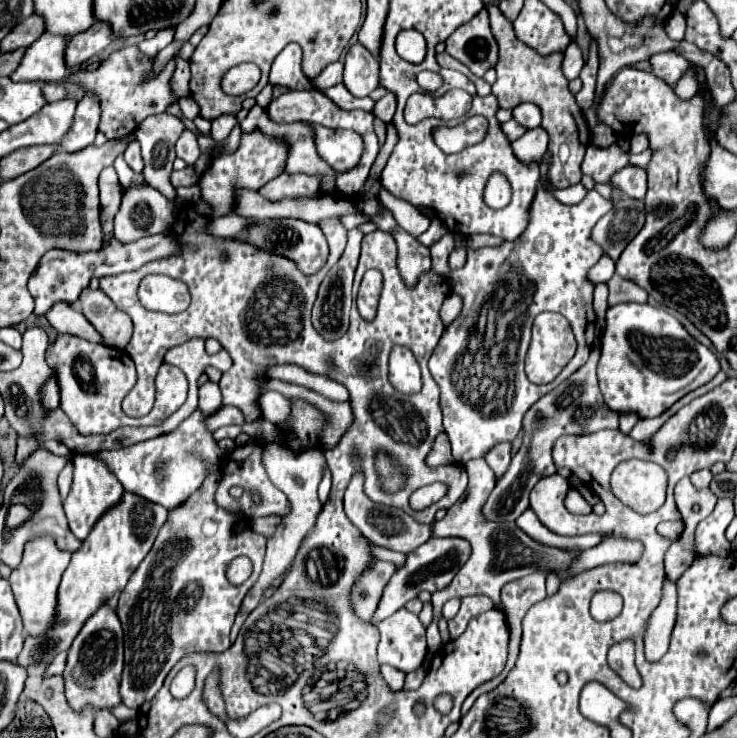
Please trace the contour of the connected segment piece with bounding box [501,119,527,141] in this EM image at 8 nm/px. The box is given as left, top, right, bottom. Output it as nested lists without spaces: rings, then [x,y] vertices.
[[[511,119],[511,121],[507,121],[507,123],[503,123],[501,125],[501,129],[503,129],[503,133],[511,139],[511,141],[515,141],[515,139],[519,139],[527,129],[523,127],[523,125],[519,125],[515,119]]]

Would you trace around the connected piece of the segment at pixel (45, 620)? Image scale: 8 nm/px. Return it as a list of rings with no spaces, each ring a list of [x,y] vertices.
[[[51,537],[31,539],[25,545],[23,561],[19,563],[17,569],[13,569],[9,581],[13,587],[13,595],[21,611],[21,619],[23,619],[27,635],[45,635],[45,631],[53,627],[57,619],[57,587],[61,583],[63,571],[69,565],[69,559],[71,559],[71,553],[57,549]]]

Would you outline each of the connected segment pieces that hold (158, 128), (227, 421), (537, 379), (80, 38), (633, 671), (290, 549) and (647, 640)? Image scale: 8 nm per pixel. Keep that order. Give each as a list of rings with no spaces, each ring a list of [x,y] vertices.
[[[161,113],[147,117],[135,131],[145,163],[141,175],[169,199],[175,199],[175,187],[171,185],[169,177],[175,161],[175,141],[183,129],[185,125],[177,117]]]
[[[223,405],[221,411],[217,411],[215,415],[211,415],[209,419],[205,419],[205,423],[207,423],[209,431],[215,431],[217,427],[223,427],[223,425],[243,425],[245,417],[243,417],[241,409]]]
[[[543,312],[537,315],[533,323],[533,339],[531,347],[525,359],[525,373],[533,383],[549,383],[553,381],[561,369],[569,363],[569,359],[575,355],[575,337],[571,331],[569,321],[556,312]]]
[[[97,21],[93,23],[93,27],[89,27],[89,31],[71,37],[65,49],[65,61],[69,67],[77,63],[85,63],[87,59],[103,51],[111,41],[113,41],[113,29],[105,21]]]
[[[623,641],[621,647],[611,647],[607,653],[607,661],[613,667],[613,671],[617,671],[627,681],[627,685],[631,685],[635,689],[641,685],[641,677],[635,666],[633,641]]]
[[[265,443],[263,445],[263,467],[265,467],[267,477],[271,479],[271,483],[287,495],[287,499],[291,503],[291,509],[281,519],[281,525],[277,527],[277,531],[273,533],[273,537],[267,539],[267,553],[265,553],[265,561],[263,561],[263,571],[261,571],[257,583],[251,587],[251,591],[245,595],[245,599],[241,603],[230,632],[230,641],[232,643],[237,638],[243,623],[247,619],[247,615],[259,605],[263,589],[277,575],[281,575],[283,569],[295,559],[295,553],[297,553],[301,541],[311,533],[313,523],[315,523],[315,519],[317,519],[317,515],[321,511],[321,503],[317,499],[317,487],[321,483],[321,471],[327,469],[327,463],[325,463],[325,457],[323,455],[313,455],[313,449],[311,451],[305,451],[305,453],[295,453],[295,451],[287,449],[285,445]]]
[[[665,577],[663,599],[649,617],[649,623],[645,623],[643,645],[645,645],[645,657],[649,661],[657,661],[667,653],[669,637],[677,615],[675,611],[677,611],[677,587],[669,577]]]

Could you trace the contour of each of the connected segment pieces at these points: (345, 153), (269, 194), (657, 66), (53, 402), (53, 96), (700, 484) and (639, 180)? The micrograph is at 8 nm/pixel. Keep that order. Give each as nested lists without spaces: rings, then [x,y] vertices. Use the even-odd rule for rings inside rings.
[[[311,123],[315,129],[317,139],[317,151],[319,155],[337,171],[345,173],[357,167],[365,145],[359,133],[355,131],[343,131],[343,129],[327,129],[323,125]]]
[[[281,173],[277,179],[269,181],[259,194],[270,201],[280,201],[284,198],[297,198],[301,195],[305,197],[319,197],[319,181],[309,175],[291,175],[291,173]]]
[[[667,51],[667,53],[653,55],[651,65],[653,65],[653,73],[657,77],[661,77],[669,85],[675,85],[691,63],[683,55],[675,53],[675,51]]]
[[[51,377],[51,379],[45,383],[45,387],[43,387],[43,403],[45,403],[45,407],[49,407],[49,409],[59,407],[59,387],[57,387],[55,377]]]
[[[43,85],[43,95],[45,99],[49,101],[61,101],[61,99],[67,99],[67,91],[65,87],[59,87],[59,85]]]
[[[701,469],[701,471],[695,471],[691,475],[691,483],[697,487],[697,489],[707,489],[709,483],[713,481],[713,473],[709,469]]]
[[[627,165],[621,171],[617,171],[617,175],[613,175],[611,183],[615,187],[619,187],[631,199],[643,199],[645,191],[647,191],[645,169],[643,167],[635,167],[635,165]]]

